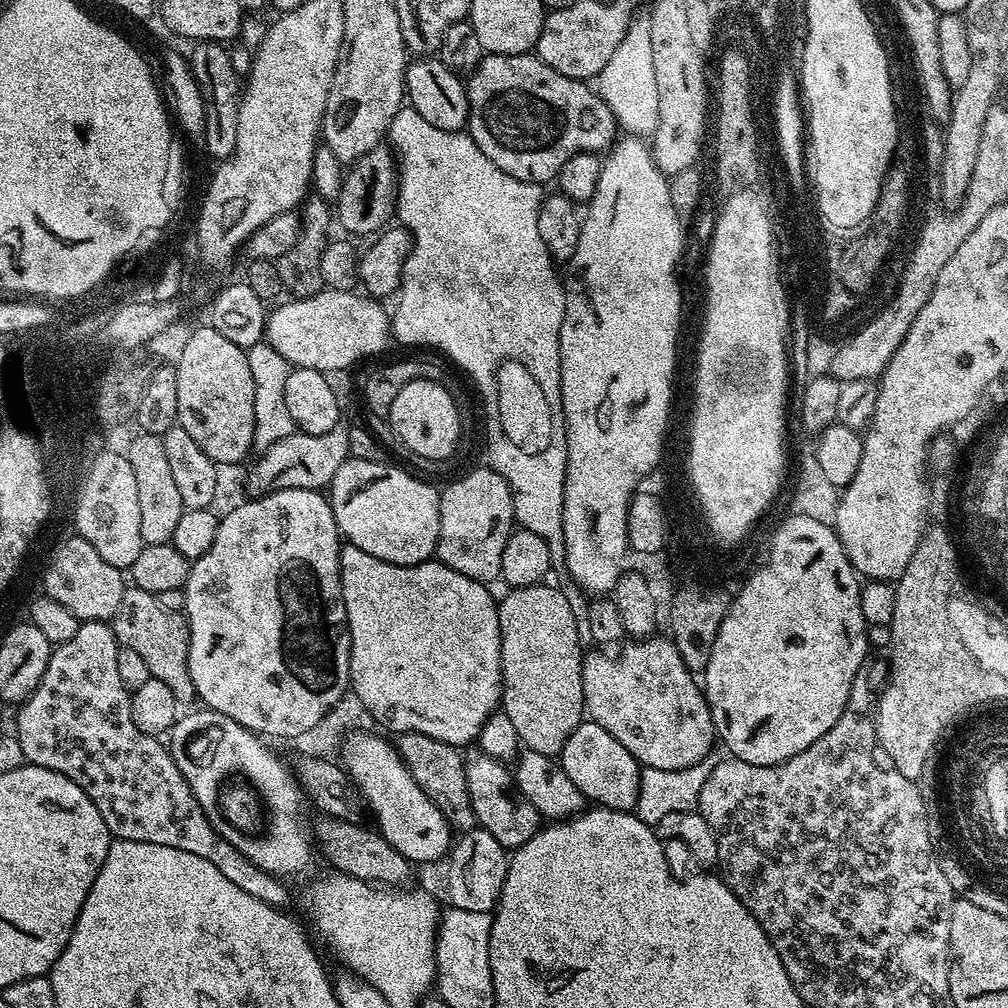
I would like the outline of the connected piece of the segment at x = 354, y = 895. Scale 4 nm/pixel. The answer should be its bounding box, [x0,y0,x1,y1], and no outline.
[308,872,442,998]

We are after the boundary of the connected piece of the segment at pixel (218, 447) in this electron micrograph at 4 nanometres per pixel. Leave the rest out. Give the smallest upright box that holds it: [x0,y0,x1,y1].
[174,326,254,464]

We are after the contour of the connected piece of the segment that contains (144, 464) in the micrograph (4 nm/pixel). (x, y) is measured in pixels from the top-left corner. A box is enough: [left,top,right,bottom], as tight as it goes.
[126,432,186,544]

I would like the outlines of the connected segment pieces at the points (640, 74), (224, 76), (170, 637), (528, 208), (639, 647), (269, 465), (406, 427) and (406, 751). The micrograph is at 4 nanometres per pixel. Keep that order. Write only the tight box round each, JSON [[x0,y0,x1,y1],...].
[[598,19,658,138],[190,40,242,159],[111,586,197,702],[387,106,566,565],[582,634,717,771],[248,422,349,497],[387,380,460,460],[395,732,477,833]]

